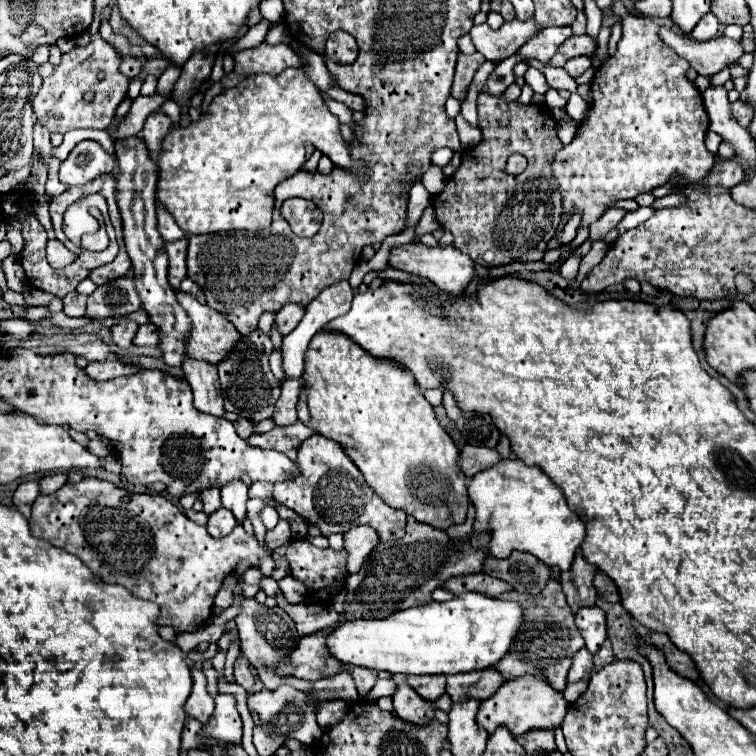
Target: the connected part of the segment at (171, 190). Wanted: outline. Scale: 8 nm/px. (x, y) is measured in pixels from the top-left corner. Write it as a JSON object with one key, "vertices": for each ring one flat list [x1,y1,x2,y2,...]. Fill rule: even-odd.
{"vertices":[[287,68,287,70,283,70,283,72,277,74,277,76,271,76,271,74,247,76,247,78,245,78,243,82,239,82,235,88,225,90,225,92,221,92,219,96,215,96,213,102,211,102,211,106,209,106,209,110,207,110,197,122,189,124,187,128,173,128,173,130,169,130,169,134,167,134,165,140,163,140,161,154,159,154,157,200,165,204,165,208,173,214,175,222,177,222,183,230,187,230,189,234,209,234,209,232,221,232,221,230,251,230,251,232,255,232,255,230,269,228,269,226,271,226,273,198,275,198,275,196,273,196,273,190,275,190,275,186,277,186,281,180,285,180,285,178,297,174,297,172,303,168,303,164,305,164,305,160,307,160,307,146,313,146,313,148,319,150,321,154,329,156,331,162,333,162,337,168,345,170,345,172,351,172,351,174,355,174,355,176,359,176,359,178,363,178,363,176,367,174,367,170,369,170,367,164,365,164,363,160,355,160,355,158,351,156,349,144,345,144,339,126,341,126,339,118,329,112,323,94,319,92,319,88,317,88,309,78,301,72,301,68,297,68,297,70,295,70,295,68]]}

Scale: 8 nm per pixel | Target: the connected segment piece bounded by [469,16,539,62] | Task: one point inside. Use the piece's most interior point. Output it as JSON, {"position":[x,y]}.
{"position":[499,44]}

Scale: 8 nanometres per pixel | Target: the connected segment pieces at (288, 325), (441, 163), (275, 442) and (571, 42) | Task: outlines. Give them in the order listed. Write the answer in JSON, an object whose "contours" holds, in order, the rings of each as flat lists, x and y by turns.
{"contours":[[[285,304,275,316,275,322,277,322,281,334,287,336,291,330,295,330,295,326,301,322,303,314,305,314,305,308,301,304]],[[439,148,437,152,433,152,433,164,439,166,439,168,445,168,449,164,451,156,453,156,451,148]],[[295,422,295,424,289,424,289,426,275,426,273,430,269,430,265,434,253,434,249,438,249,444,283,452,283,454,287,454,289,458,295,460,297,448,301,446,301,442,305,442,313,434,315,434,315,430,307,428,303,422]],[[571,36,567,38,551,58,553,66,563,66,573,56,591,56,597,50,597,40,591,36]]]}

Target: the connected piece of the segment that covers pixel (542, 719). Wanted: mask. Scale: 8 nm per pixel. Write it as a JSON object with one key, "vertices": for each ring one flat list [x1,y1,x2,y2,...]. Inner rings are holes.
{"vertices":[[521,676,505,682,489,700,483,700,477,712,477,722,491,734,497,726,507,726,515,736,523,736,531,730,555,730,561,726,569,702,563,692,555,690,543,676]]}

